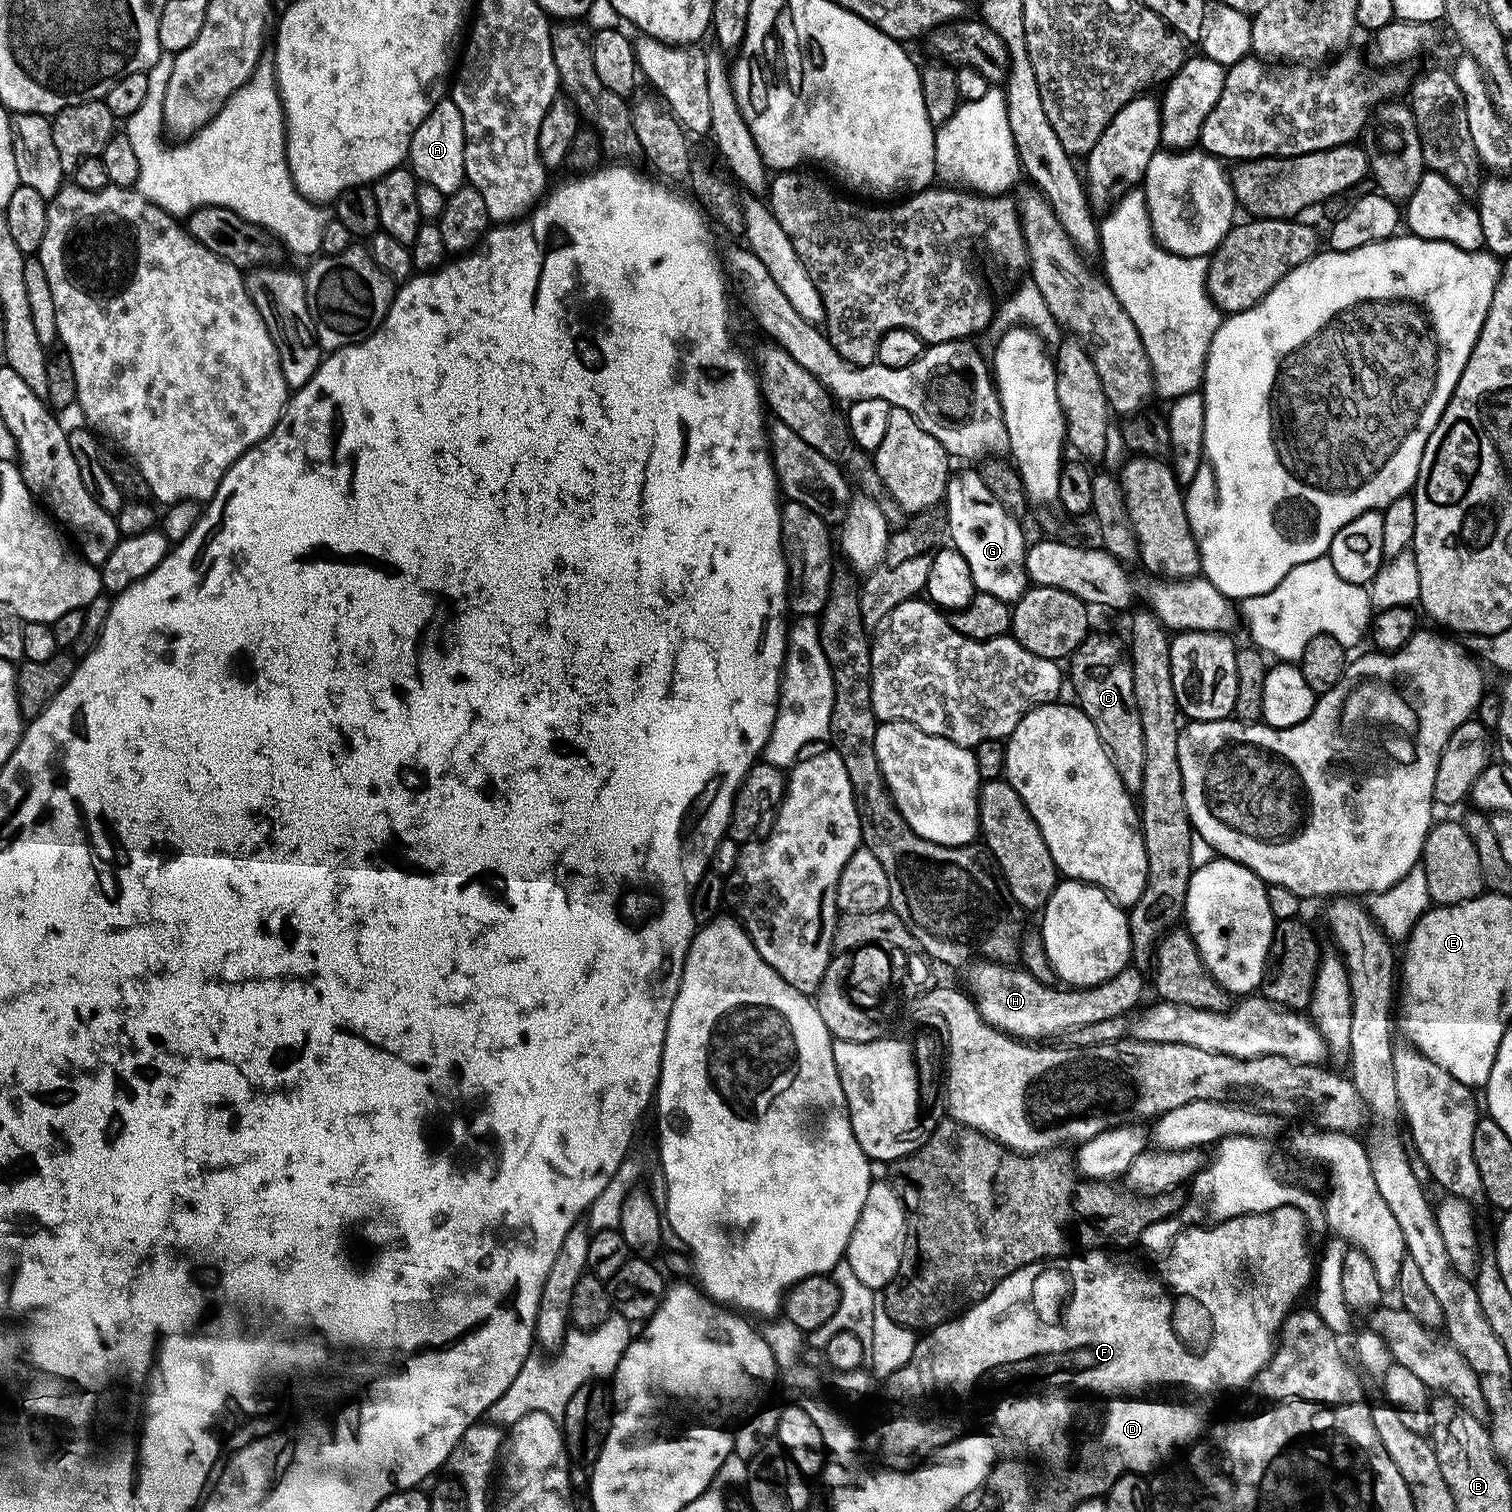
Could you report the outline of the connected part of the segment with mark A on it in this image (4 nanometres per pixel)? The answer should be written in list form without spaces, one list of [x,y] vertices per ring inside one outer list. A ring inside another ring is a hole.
[[[451,98],[439,100],[434,110],[426,114],[422,126],[414,130],[407,159],[412,171],[416,173],[417,181],[429,183],[445,194],[457,192],[459,188],[465,187],[462,114],[458,114],[458,106]]]

